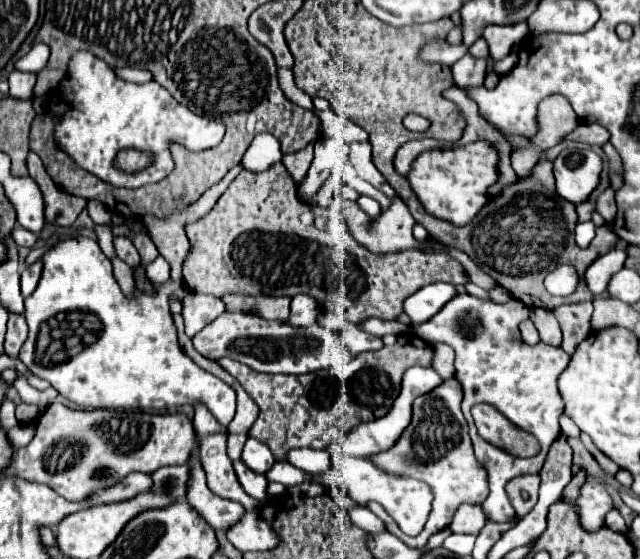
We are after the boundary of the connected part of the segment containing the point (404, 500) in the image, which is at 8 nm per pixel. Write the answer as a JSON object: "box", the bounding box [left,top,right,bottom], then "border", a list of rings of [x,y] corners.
{"box":[313,456,433,536],"border":[[[333,456],[333,470],[323,476],[313,476],[313,482],[319,482],[323,486],[341,484],[349,490],[351,498],[361,506],[365,506],[369,500],[379,502],[387,510],[387,514],[399,524],[399,528],[409,536],[415,536],[422,531],[433,502],[433,492],[429,484],[415,478],[389,474],[375,466],[369,456]]]}

